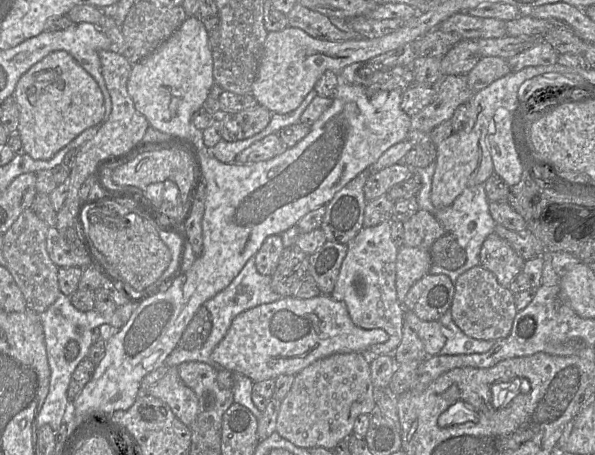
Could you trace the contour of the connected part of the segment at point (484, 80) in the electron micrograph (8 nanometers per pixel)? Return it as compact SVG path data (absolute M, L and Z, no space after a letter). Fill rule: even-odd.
M483 57L467 74L467 84L471 92L476 94L510 72L511 68L506 59Z

